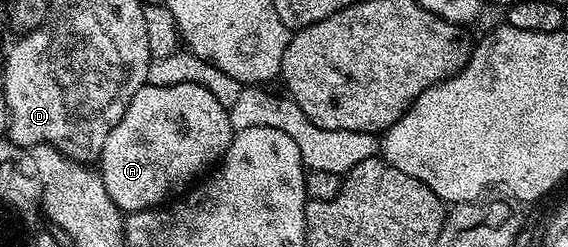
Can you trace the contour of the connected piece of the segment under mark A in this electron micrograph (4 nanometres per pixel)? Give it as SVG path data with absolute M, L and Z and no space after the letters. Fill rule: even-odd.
M145 83L134 95L134 99L130 99L114 131L106 135L106 143L102 143L98 172L102 183L106 183L106 195L114 199L120 212L125 215L163 206L169 200L168 192L171 189L184 184L187 186L187 181L195 173L203 174L207 165L215 166L228 150L233 136L228 110L218 103L206 87L194 83L182 83L178 86L154 86Z

